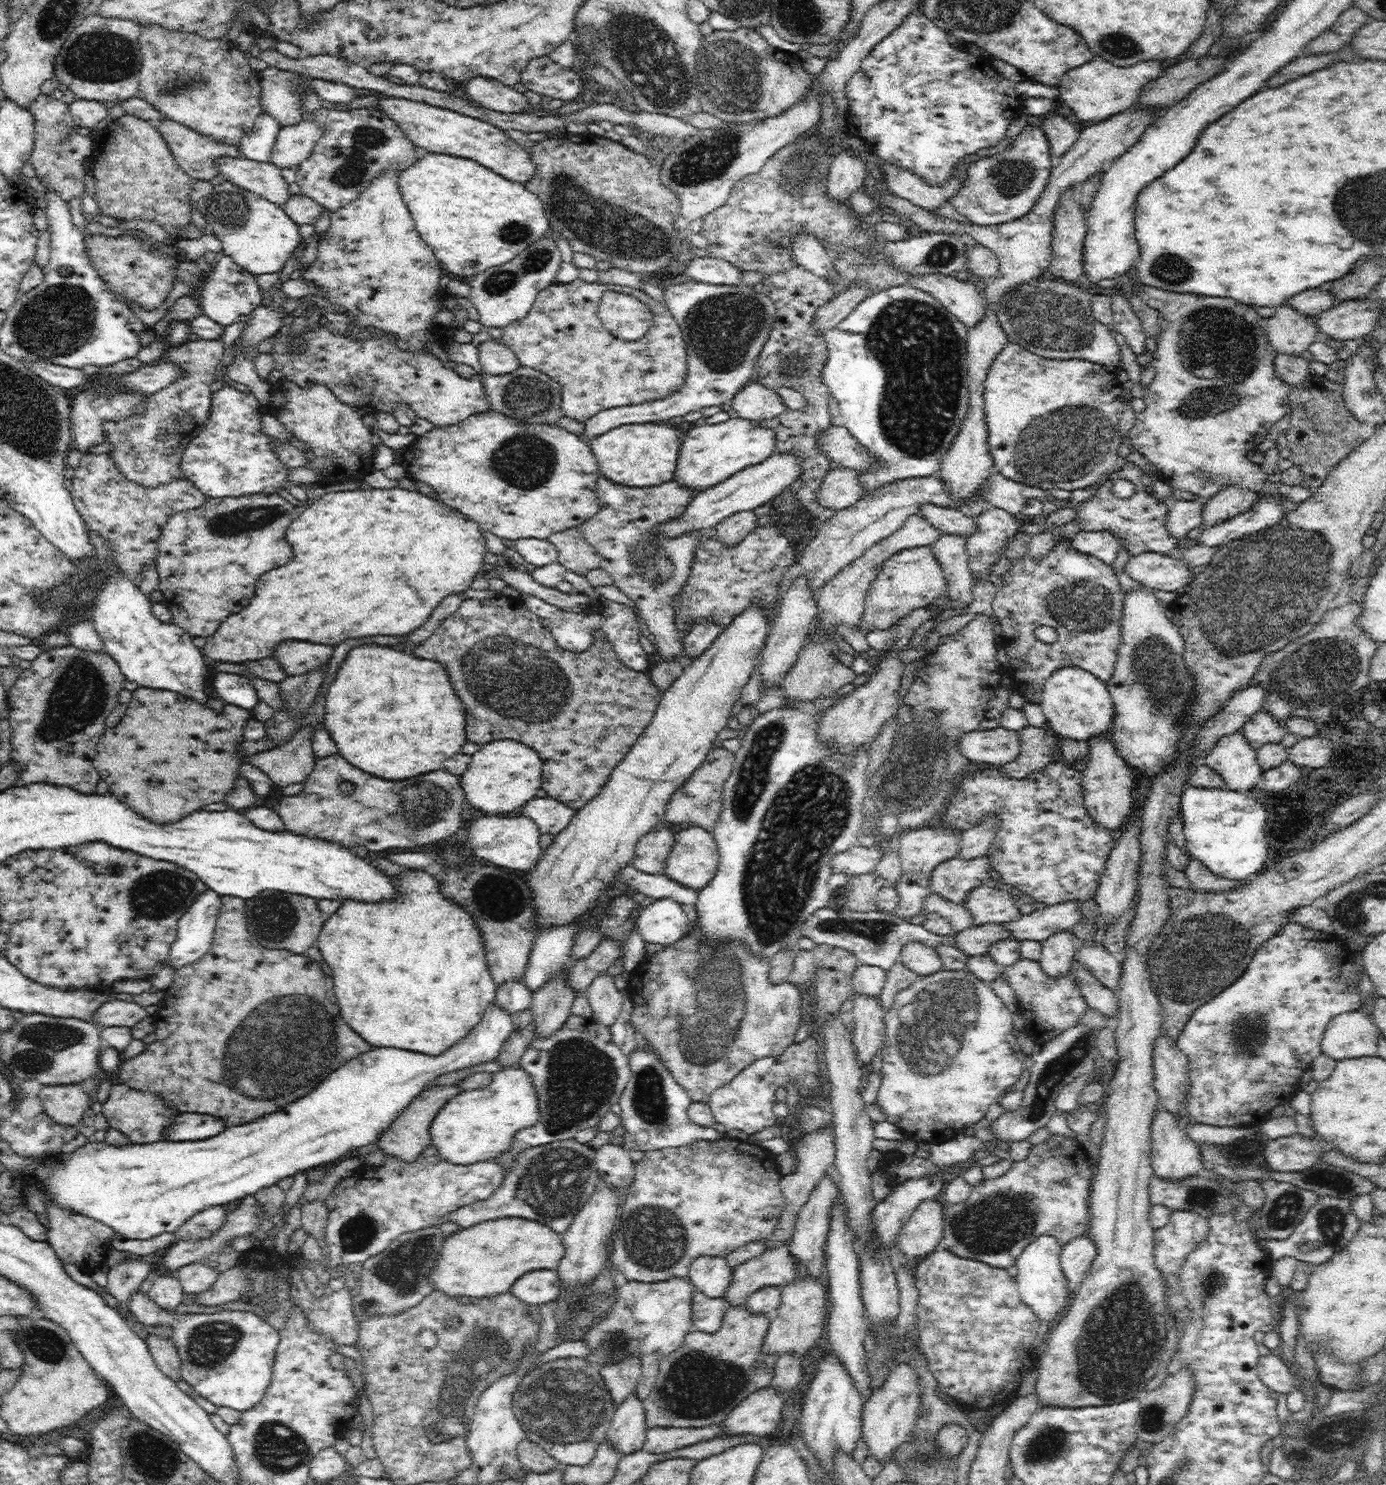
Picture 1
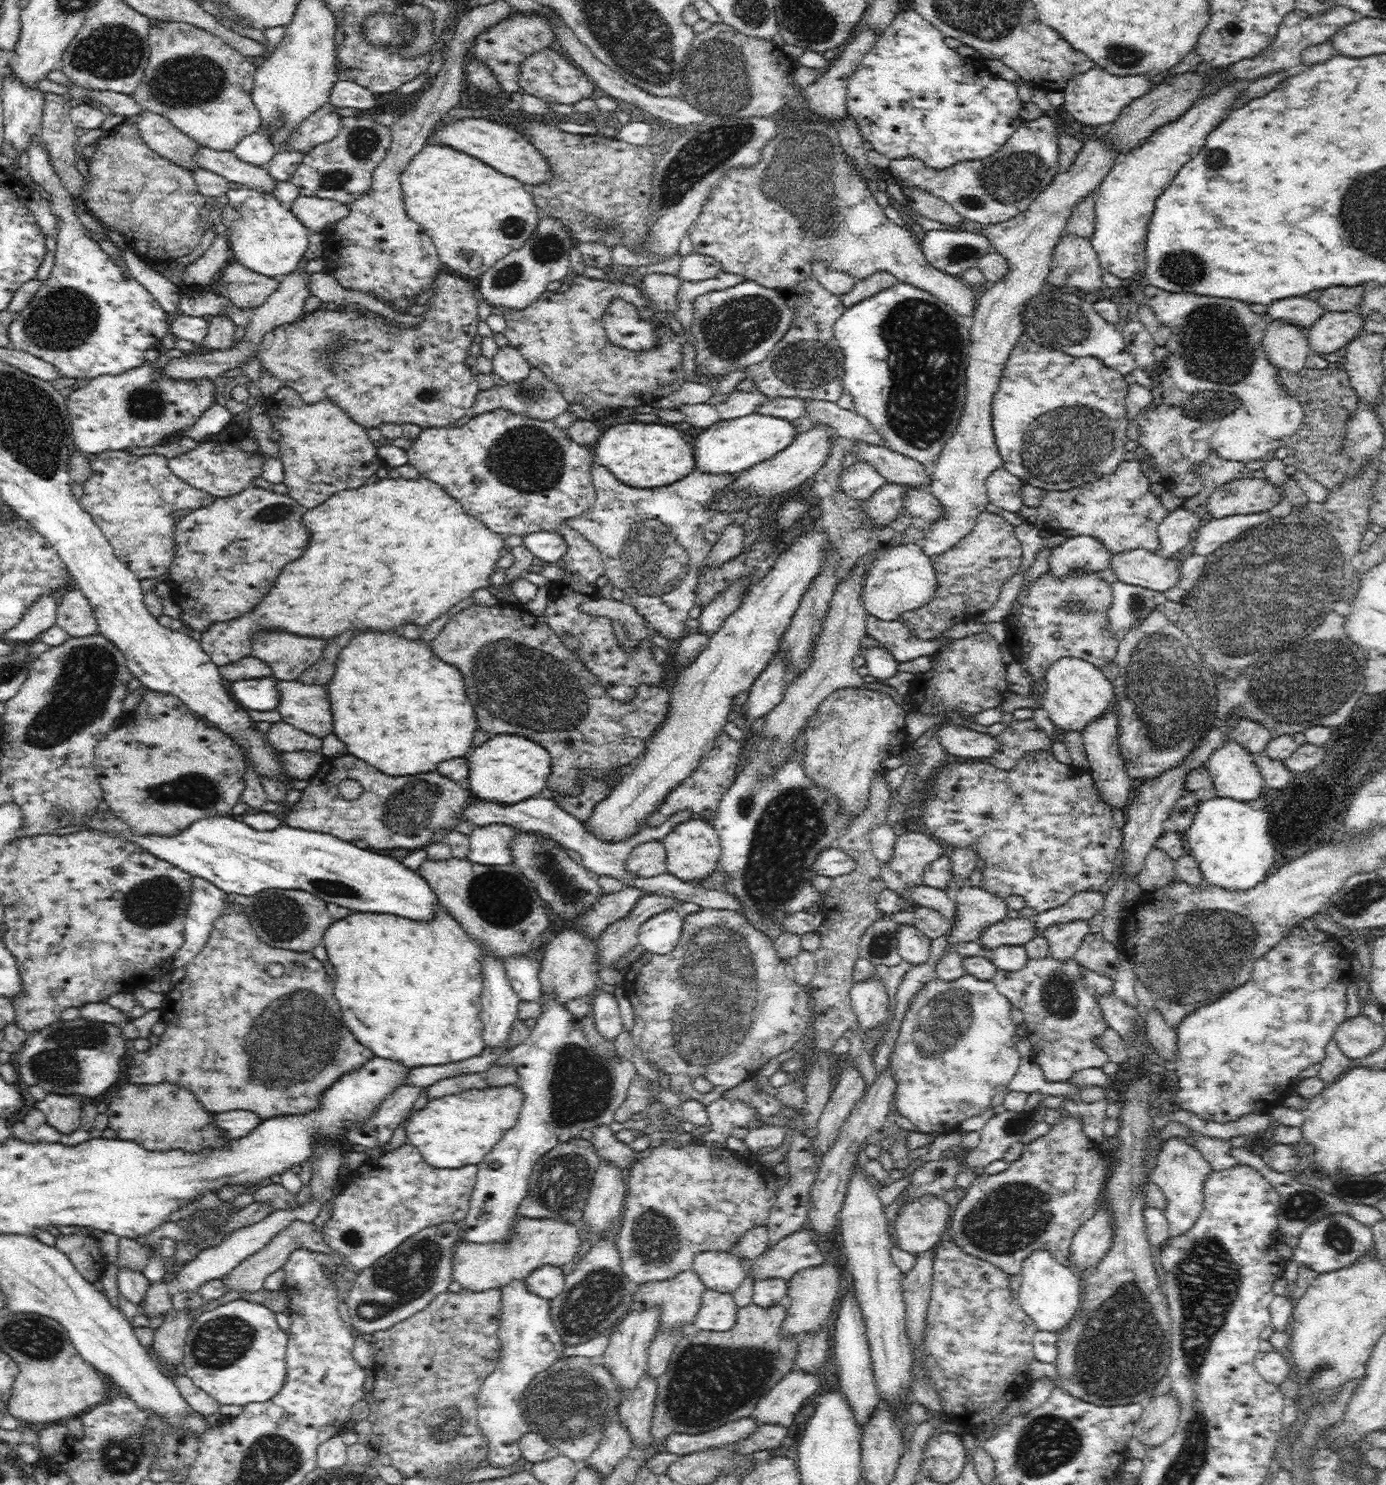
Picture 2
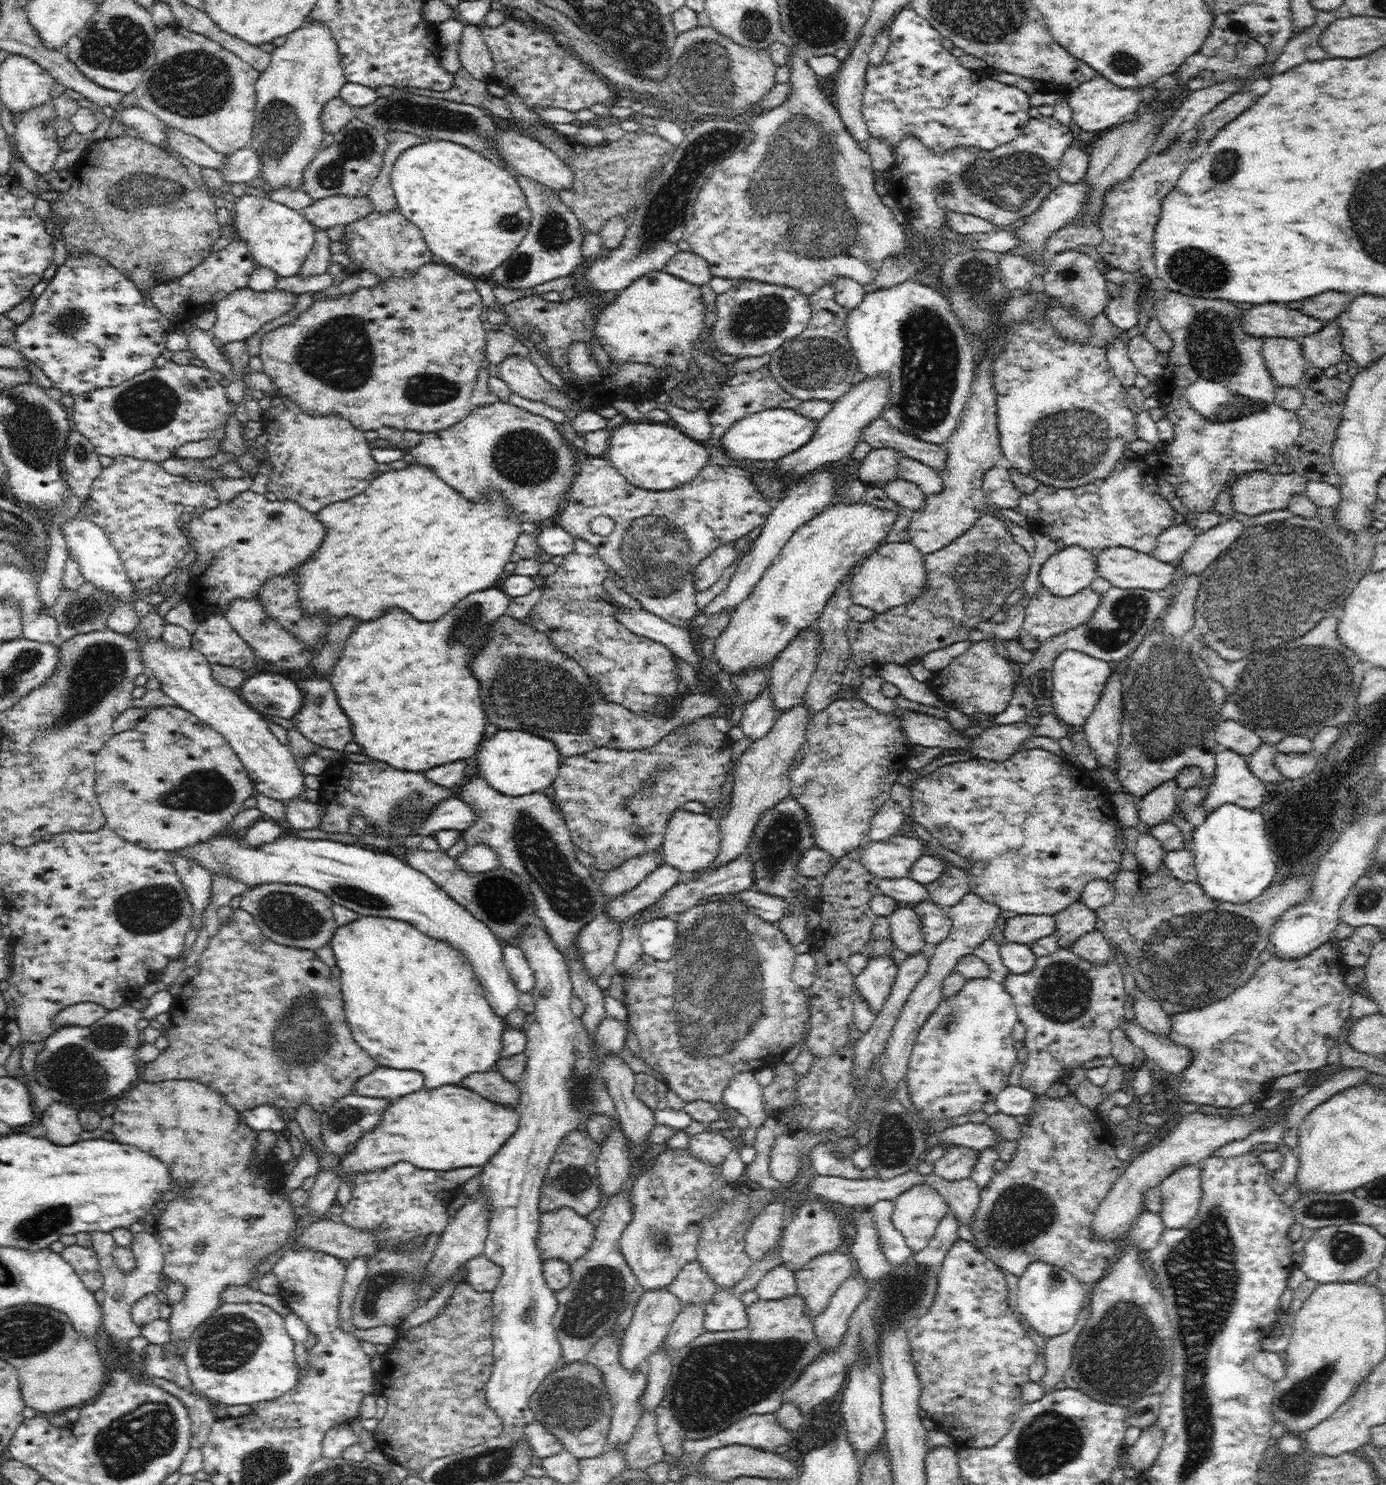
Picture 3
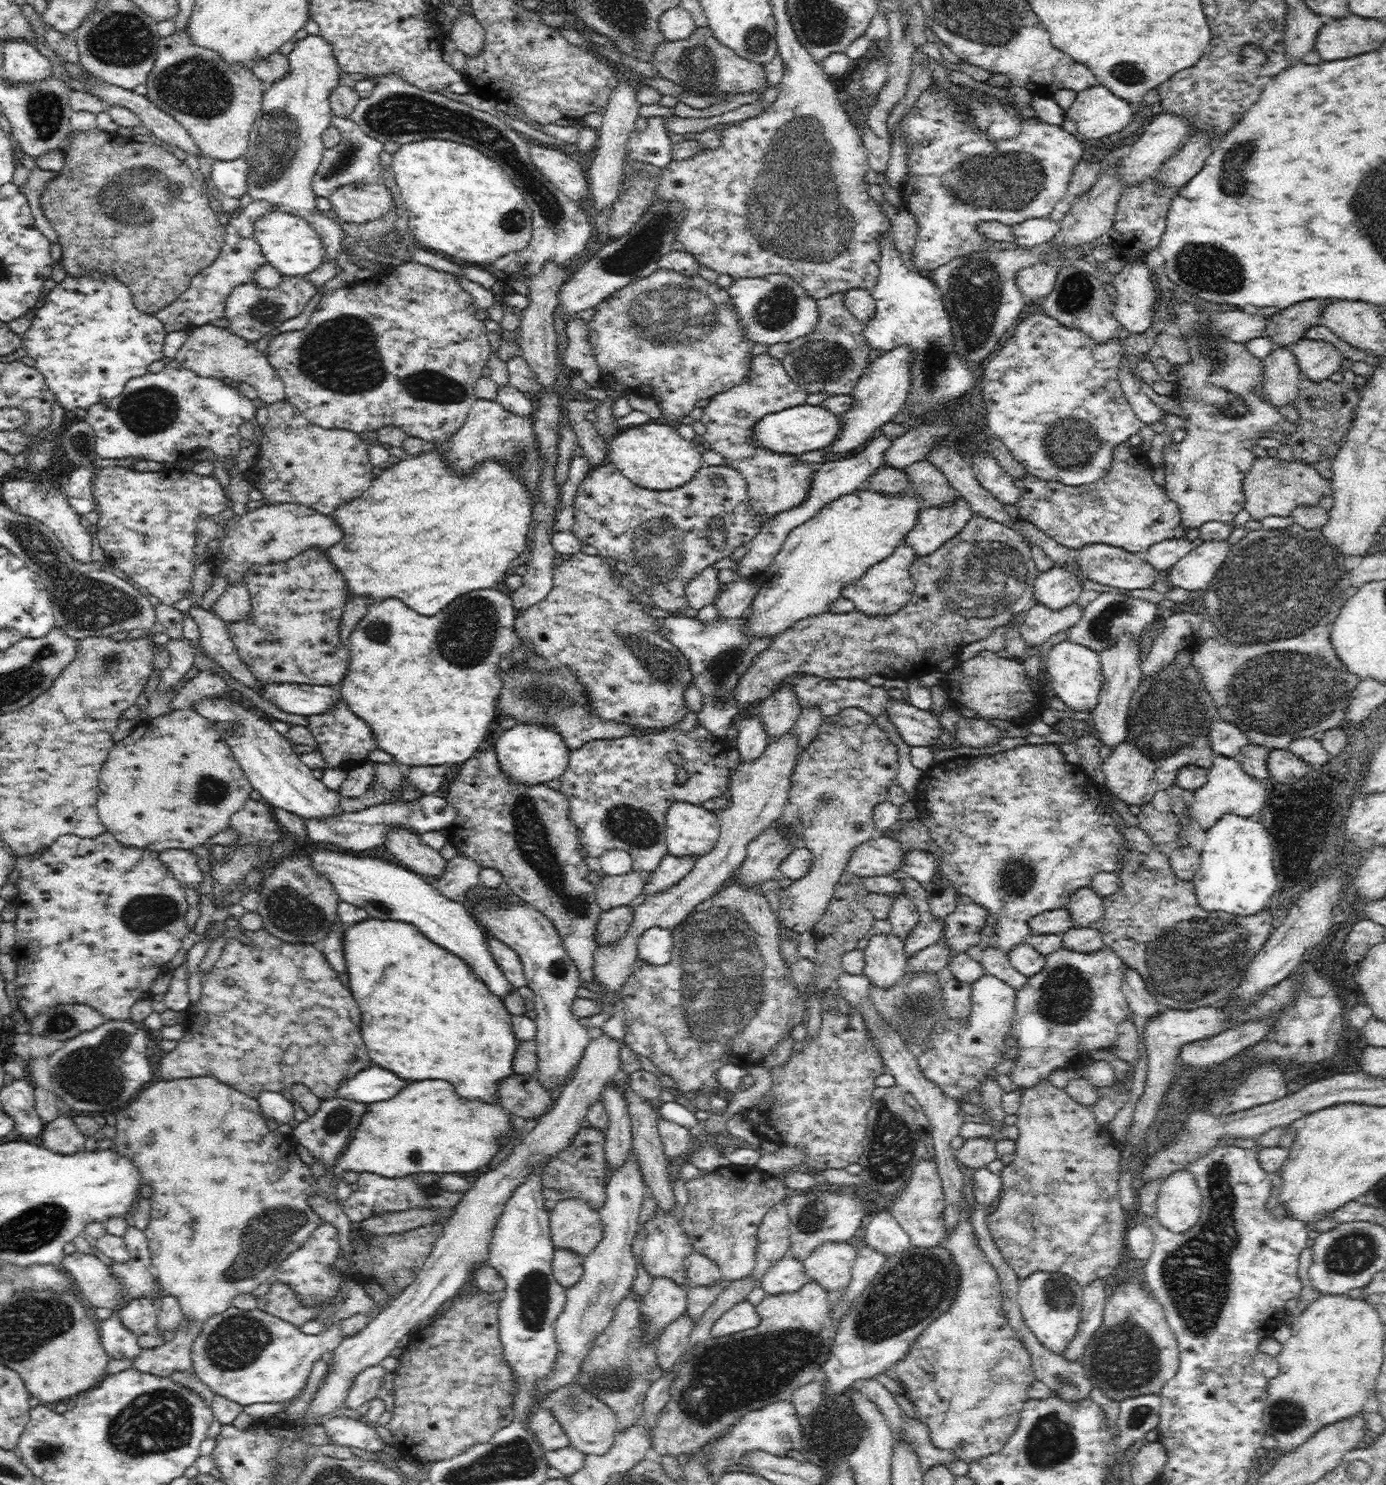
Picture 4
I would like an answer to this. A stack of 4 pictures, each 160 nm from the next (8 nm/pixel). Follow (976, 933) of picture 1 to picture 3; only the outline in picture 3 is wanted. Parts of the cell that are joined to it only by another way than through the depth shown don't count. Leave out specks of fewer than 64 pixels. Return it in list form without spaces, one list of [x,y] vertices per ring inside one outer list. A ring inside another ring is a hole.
[[[1017,915],[1006,922],[1003,937],[1007,942],[1030,944],[1057,930],[1054,915]]]

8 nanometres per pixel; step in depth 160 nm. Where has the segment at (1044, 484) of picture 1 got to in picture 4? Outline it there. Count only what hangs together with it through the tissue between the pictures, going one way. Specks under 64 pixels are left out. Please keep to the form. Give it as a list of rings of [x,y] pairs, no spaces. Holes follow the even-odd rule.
[[[1046,313],[1030,315],[1012,329],[1012,336],[1008,337],[1003,346],[999,347],[989,357],[988,364],[984,366],[984,382],[982,382],[984,388],[982,388],[982,394],[978,394],[980,398],[978,398],[977,404],[980,404],[986,411],[985,422],[988,433],[991,436],[1000,438],[1000,441],[1010,450],[1012,456],[1022,464],[1027,472],[1042,480],[1060,481],[1062,484],[1075,487],[1090,484],[1105,477],[1107,470],[1110,468],[1114,450],[1120,444],[1128,442],[1131,436],[1138,435],[1144,426],[1141,420],[1136,417],[1136,413],[1134,413],[1121,388],[1119,369],[1121,368],[1123,354],[1123,347],[1117,338],[1102,342],[1102,344],[1096,344],[1094,339],[1083,334],[1081,330],[1068,328]]]

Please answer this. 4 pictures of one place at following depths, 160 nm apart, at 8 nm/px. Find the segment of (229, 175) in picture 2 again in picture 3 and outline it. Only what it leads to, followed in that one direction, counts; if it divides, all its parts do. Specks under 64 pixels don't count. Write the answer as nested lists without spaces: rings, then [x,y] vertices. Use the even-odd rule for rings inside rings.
[[[168,127],[168,129],[166,143],[170,145],[170,149],[178,152],[180,157],[187,158],[190,162],[202,168],[224,170],[228,156],[216,152],[211,146],[192,134],[177,128]]]

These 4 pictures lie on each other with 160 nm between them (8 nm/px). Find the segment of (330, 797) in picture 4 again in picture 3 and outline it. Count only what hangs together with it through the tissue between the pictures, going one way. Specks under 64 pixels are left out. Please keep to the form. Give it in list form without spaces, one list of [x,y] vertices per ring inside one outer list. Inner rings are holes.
[[[137,637],[137,640],[139,640],[138,651],[140,651],[140,659],[146,665],[145,672],[159,680],[161,690],[176,702],[177,707],[182,707],[184,710],[196,715],[200,720],[210,724],[216,732],[228,739],[236,756],[241,760],[243,768],[249,774],[250,780],[255,784],[255,790],[279,801],[290,800],[290,798],[306,800],[306,796],[302,793],[307,788],[304,785],[306,774],[296,763],[296,759],[294,759],[294,755],[288,745],[278,741],[268,727],[269,720],[250,707],[242,696],[236,695],[232,688],[218,684],[218,681],[212,676],[211,662],[208,662],[208,659],[201,652],[192,649],[192,646],[188,649],[174,649],[164,639],[156,641],[156,639]]]

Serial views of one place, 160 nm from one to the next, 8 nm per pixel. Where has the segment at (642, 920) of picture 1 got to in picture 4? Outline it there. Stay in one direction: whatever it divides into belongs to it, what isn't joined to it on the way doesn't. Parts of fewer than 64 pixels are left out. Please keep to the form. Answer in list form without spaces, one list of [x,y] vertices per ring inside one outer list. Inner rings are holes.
[[[653,927],[642,933],[637,944],[637,959],[652,966],[668,964],[673,951],[673,930]]]

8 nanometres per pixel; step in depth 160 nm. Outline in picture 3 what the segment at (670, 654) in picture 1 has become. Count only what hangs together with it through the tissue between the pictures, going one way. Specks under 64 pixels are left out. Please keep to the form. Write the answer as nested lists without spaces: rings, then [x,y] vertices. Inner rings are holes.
[[[583,455],[578,464],[577,475],[571,484],[569,497],[557,520],[574,539],[586,540],[596,547],[602,560],[616,575],[624,579],[625,592],[632,595],[644,609],[670,624],[690,628],[693,619],[700,613],[695,599],[696,567],[718,546],[733,544],[754,528],[763,527],[772,505],[771,500],[755,486],[746,470],[741,467],[706,465],[690,482],[660,491],[630,484],[605,456]],[[600,516],[608,516],[614,520],[614,530],[607,536],[596,534],[590,526],[590,522]]]

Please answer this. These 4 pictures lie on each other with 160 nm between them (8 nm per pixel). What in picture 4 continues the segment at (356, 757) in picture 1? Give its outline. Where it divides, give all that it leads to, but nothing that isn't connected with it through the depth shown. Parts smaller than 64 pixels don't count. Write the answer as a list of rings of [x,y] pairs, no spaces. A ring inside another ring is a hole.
[[[499,587],[478,589],[458,596],[458,600],[450,602],[436,616],[420,616],[418,612],[408,608],[398,598],[388,598],[376,606],[370,606],[370,610],[358,622],[349,638],[350,662],[348,662],[348,672],[340,682],[341,698],[348,703],[350,709],[354,710],[354,714],[358,718],[362,718],[364,722],[370,724],[370,728],[376,736],[378,748],[392,754],[396,762],[406,767],[440,766],[464,762],[470,756],[474,756],[474,752],[486,740],[488,726],[492,724],[492,720],[496,716],[496,698],[500,696],[500,690],[502,690],[502,677],[498,674],[498,664],[502,658],[508,658],[512,663],[512,651],[520,642],[515,631],[516,617],[511,595]]]

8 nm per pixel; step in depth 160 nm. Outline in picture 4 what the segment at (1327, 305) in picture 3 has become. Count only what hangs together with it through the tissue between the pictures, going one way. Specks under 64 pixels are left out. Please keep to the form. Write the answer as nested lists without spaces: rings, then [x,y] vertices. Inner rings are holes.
[[[1306,300],[1272,315],[1267,322],[1267,336],[1276,346],[1288,347],[1304,337],[1308,328],[1321,324],[1322,300]]]

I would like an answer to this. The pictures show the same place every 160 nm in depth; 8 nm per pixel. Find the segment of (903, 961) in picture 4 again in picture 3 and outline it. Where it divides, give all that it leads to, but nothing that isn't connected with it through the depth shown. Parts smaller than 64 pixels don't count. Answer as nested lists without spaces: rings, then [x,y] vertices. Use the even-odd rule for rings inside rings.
[[[890,955],[869,958],[866,968],[855,977],[856,992],[868,1001],[870,1009],[877,1013],[894,985],[898,965]]]

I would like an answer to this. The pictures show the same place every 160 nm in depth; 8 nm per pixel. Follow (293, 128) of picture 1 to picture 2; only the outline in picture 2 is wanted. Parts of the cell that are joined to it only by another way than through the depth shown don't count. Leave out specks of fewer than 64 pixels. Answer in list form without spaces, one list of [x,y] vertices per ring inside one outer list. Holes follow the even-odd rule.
[[[324,105],[310,116],[302,124],[298,124],[288,138],[286,150],[306,154],[311,148],[332,140],[338,136],[341,127],[341,116],[332,110],[332,106]]]

